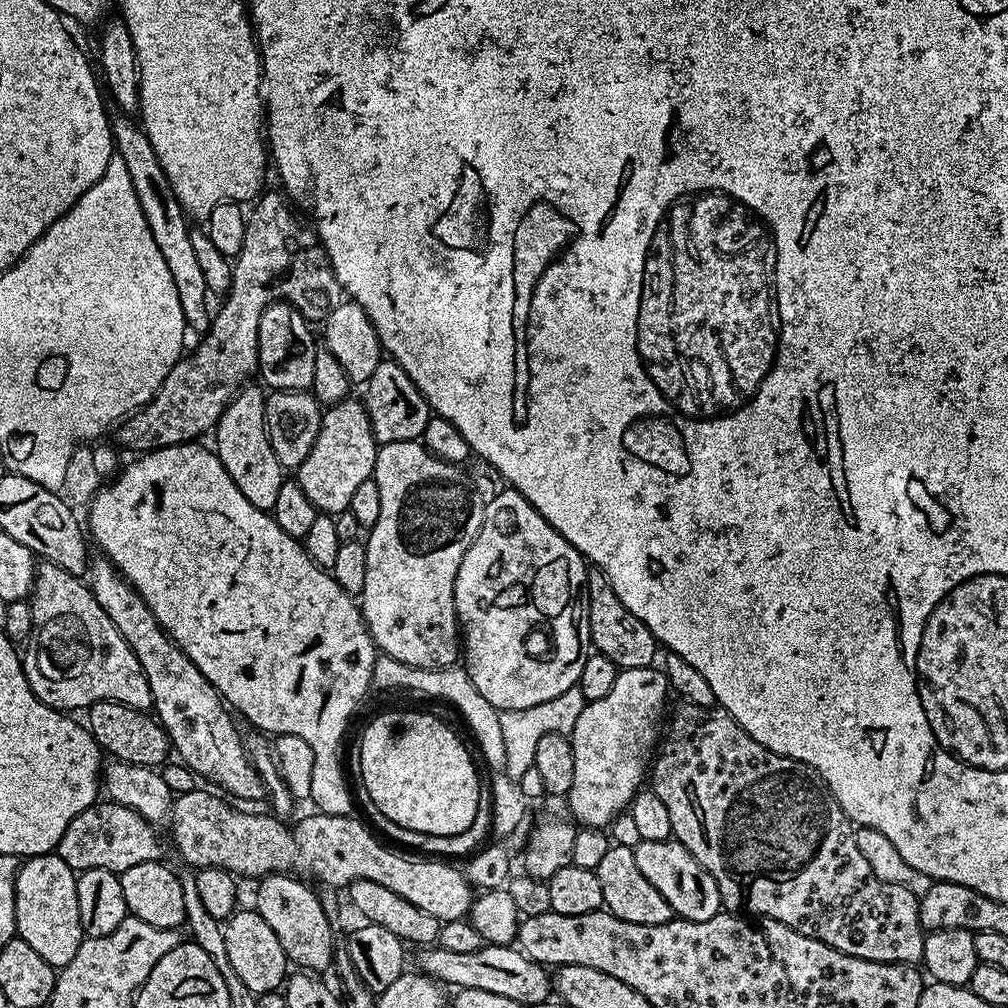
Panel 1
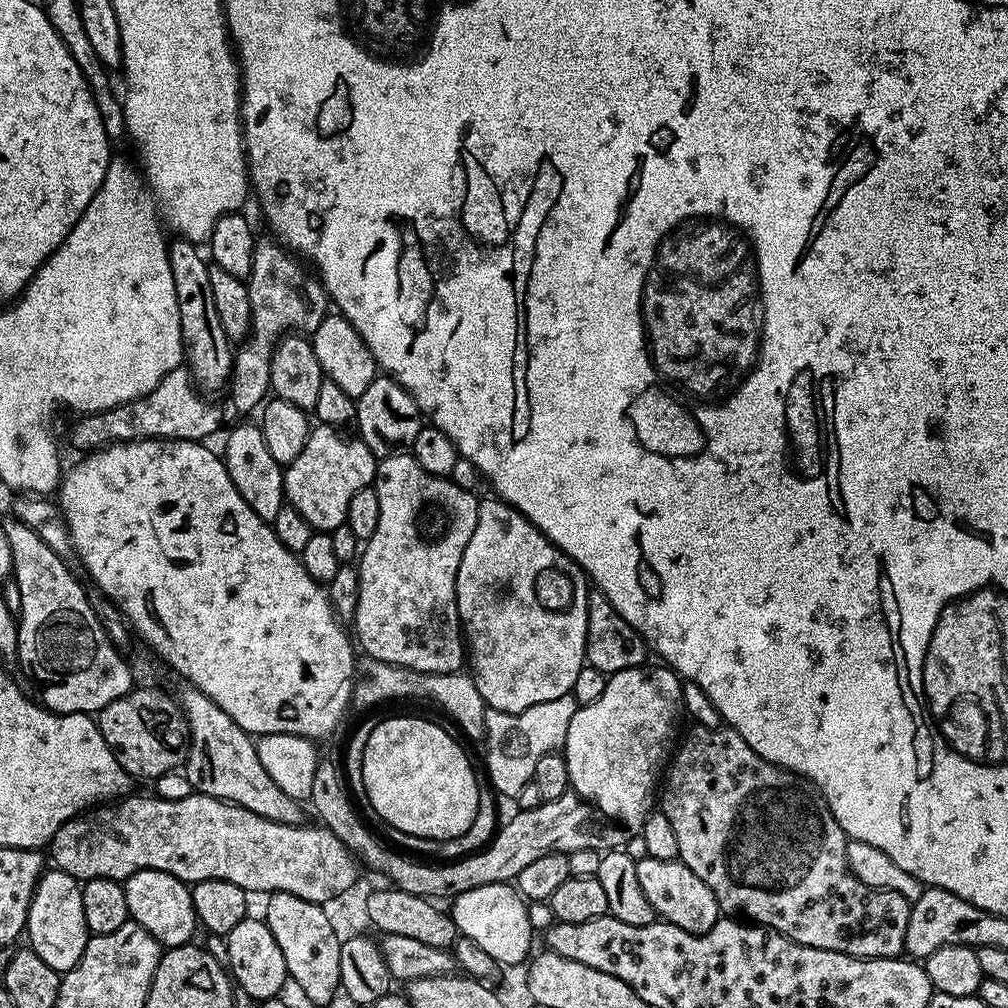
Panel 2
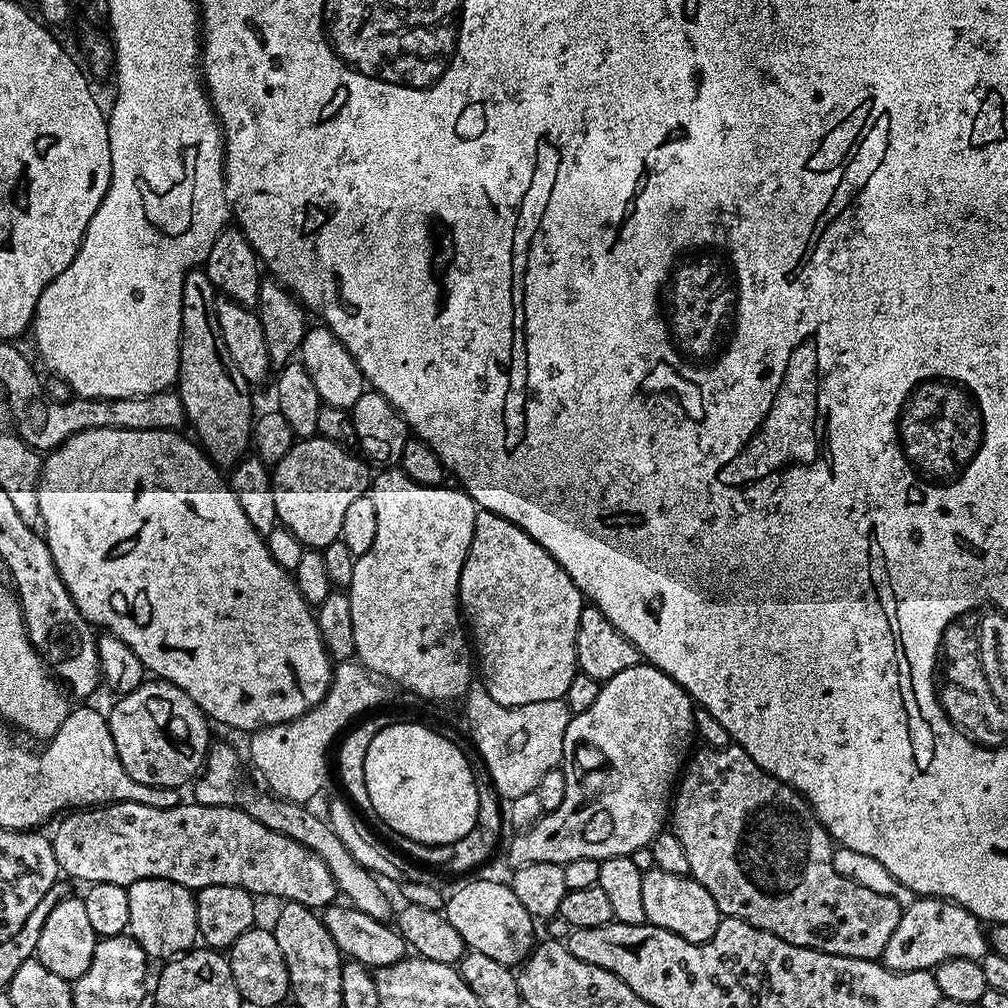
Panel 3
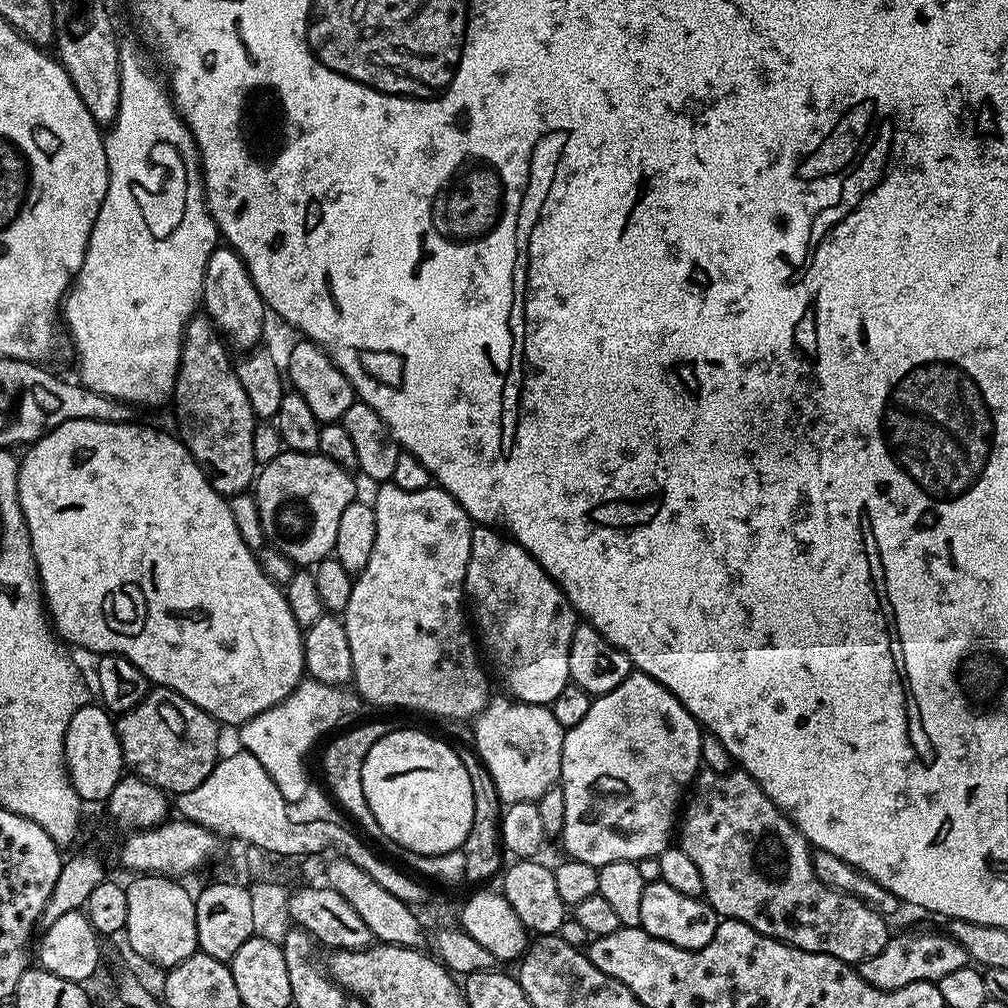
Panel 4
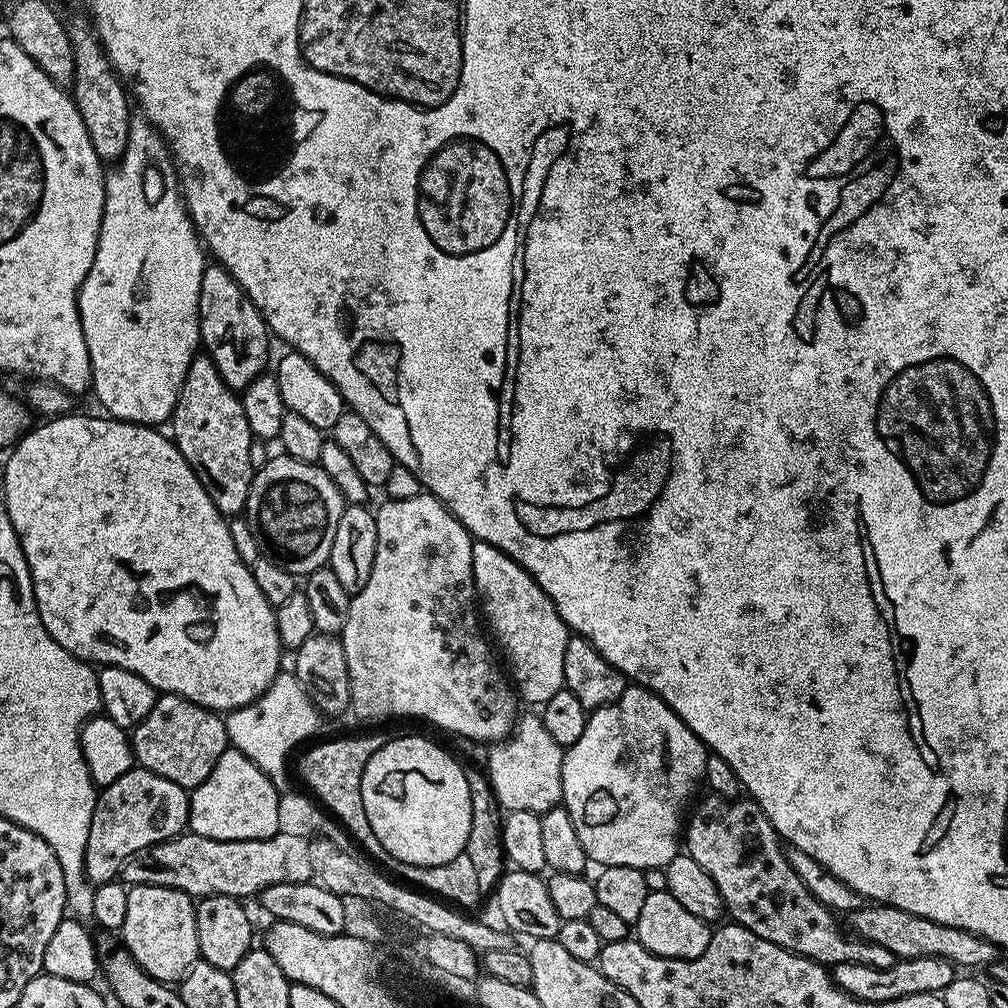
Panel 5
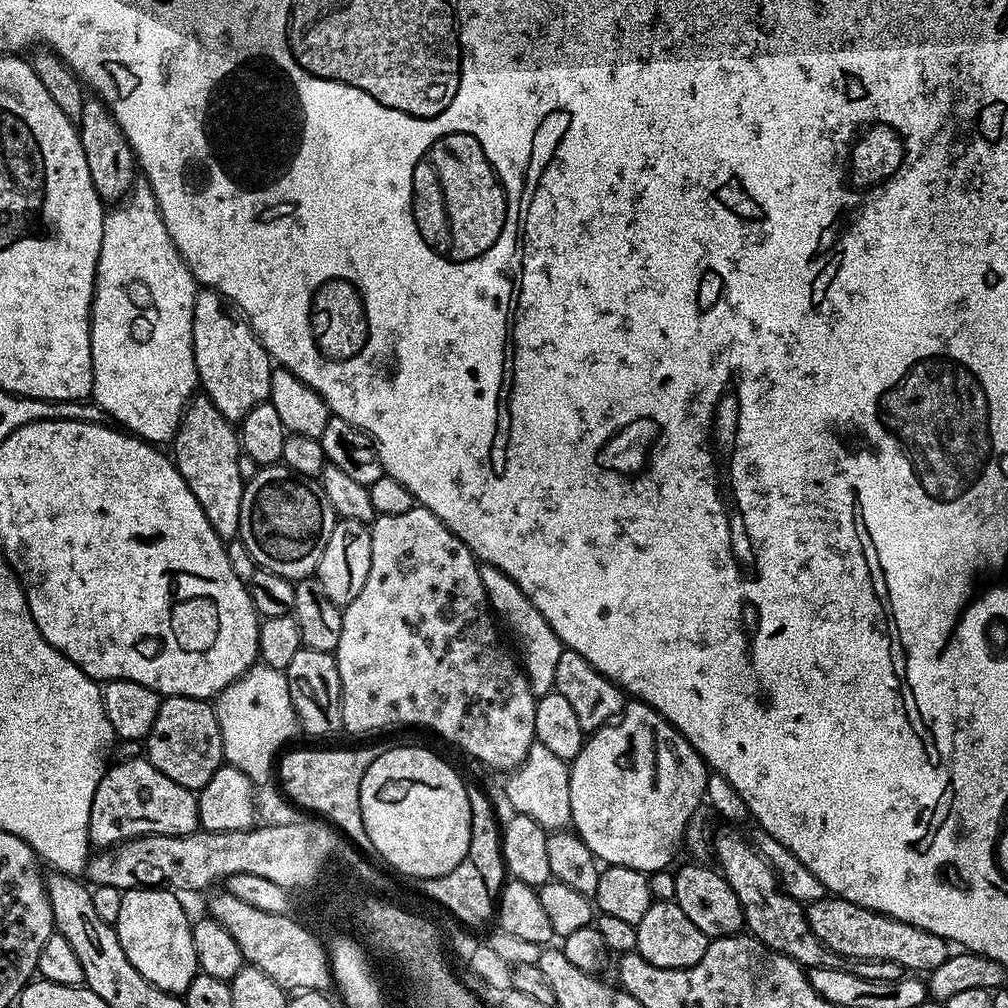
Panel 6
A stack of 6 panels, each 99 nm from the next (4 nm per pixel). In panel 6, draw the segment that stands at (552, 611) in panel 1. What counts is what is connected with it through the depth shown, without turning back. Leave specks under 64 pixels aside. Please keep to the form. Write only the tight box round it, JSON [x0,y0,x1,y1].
[480,564,565,698]

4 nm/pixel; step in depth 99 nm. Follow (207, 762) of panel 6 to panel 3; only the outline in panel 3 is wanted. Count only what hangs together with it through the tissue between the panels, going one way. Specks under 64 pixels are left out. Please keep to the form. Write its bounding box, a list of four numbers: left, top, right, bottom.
[106,678,210,789]

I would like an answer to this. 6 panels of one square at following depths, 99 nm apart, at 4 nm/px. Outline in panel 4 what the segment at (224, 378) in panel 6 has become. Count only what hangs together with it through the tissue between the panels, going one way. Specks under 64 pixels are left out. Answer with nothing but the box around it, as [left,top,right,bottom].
[202,247,264,349]

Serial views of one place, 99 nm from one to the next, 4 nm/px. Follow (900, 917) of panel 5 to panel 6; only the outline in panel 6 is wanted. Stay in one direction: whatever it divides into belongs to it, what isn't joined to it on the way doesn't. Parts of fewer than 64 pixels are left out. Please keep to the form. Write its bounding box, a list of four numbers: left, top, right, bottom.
[806,895,950,974]

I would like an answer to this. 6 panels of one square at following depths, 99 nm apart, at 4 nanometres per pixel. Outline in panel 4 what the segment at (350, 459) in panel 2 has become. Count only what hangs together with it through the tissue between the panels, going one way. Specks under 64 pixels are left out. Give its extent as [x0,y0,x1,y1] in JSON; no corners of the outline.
[254,451,357,566]

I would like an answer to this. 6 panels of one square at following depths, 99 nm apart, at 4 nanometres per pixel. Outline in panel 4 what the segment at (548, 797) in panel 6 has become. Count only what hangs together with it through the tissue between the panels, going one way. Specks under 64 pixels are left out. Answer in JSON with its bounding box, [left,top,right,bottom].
[474,695,566,805]

